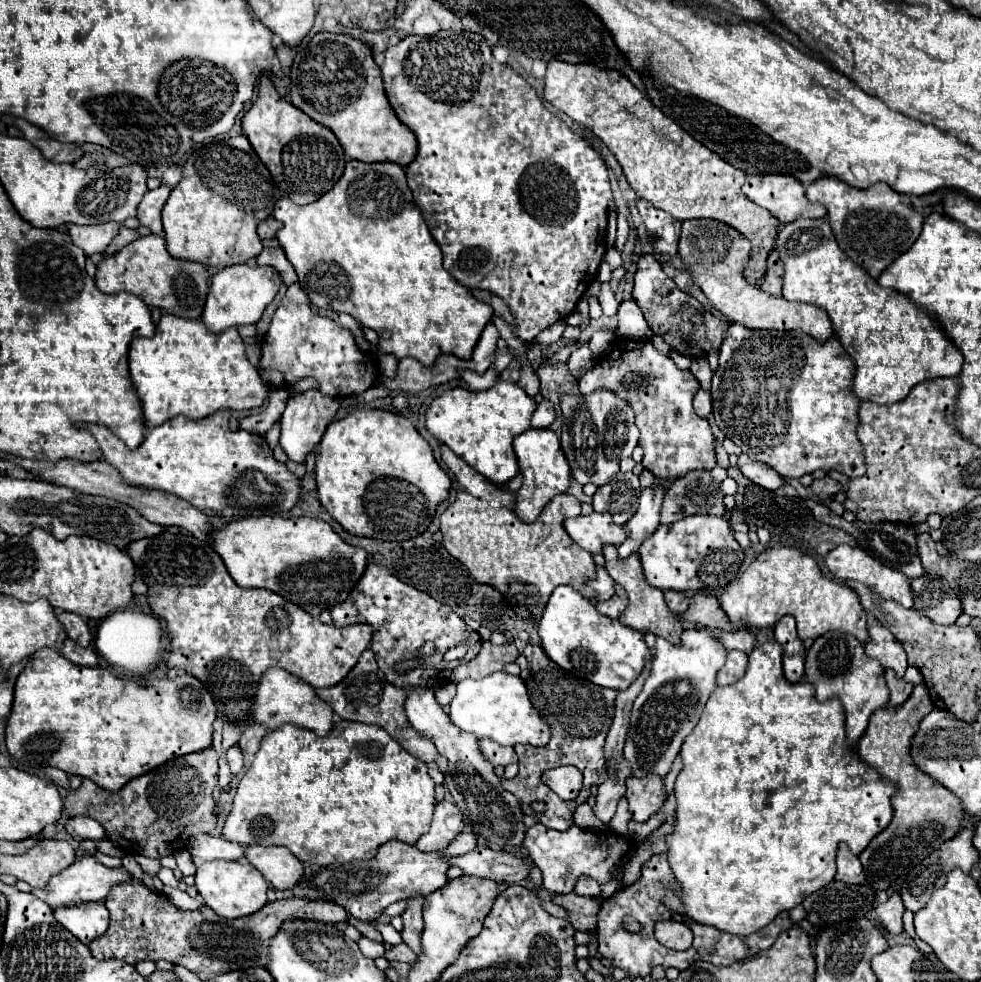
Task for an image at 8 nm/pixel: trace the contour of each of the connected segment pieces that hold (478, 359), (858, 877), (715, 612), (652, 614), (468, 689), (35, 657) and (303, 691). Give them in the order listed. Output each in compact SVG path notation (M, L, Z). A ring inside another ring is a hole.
M488 324L481 334L471 359L461 359L461 361L467 361L467 369L475 371L480 375L483 374L494 361L499 338L500 335L496 327L493 324Z
M839 843L835 879L843 881L843 883L851 883L851 885L863 885L863 881L865 881L865 871L861 867L859 857L853 855L845 843Z
M695 593L691 597L691 605L683 615L683 619L695 627L699 625L709 629L725 629L725 631L739 629L739 625L731 625L731 621L727 621L727 615L723 613L719 599L707 593Z
M605 545L603 547L603 555L605 555L605 569L607 573L619 583L623 585L623 589L627 591L629 595L629 607L625 609L625 613L619 617L619 621L631 629L637 629L641 633L655 633L657 637L663 637L671 643L679 643L679 637L683 633L683 625L679 621L679 617L667 607L665 603L665 597L663 597L663 591L647 585L645 577L643 577L643 567L641 567L641 561L639 561L639 555L637 553L631 553L631 557L627 559L619 559L617 557L617 547L615 545Z
M505 671L491 673L483 679L463 679L457 683L457 695L451 701L449 709L451 721L473 735L489 737L497 741L499 745L517 745L517 743L529 743L535 747L547 745L551 739L551 729L539 715L539 711L531 705L527 687L521 677L509 675Z
M53 649L35 651L15 683L13 707L7 717L7 751L17 761L49 765L69 775L95 781L107 791L119 791L127 781L163 765L173 757L203 751L211 745L215 703L199 679L183 673L175 679L137 683L119 679L103 667L79 667Z
M273 667L263 675L263 679L257 687L257 695L253 699L253 713L251 713L251 719L247 725L253 725L253 723L261 723L267 729L277 729L283 723L295 723L299 727L307 727L307 729L315 731L317 735L327 735L335 725L335 713L333 713L331 705L327 705L323 699L317 697L317 693L311 685L307 685L299 677L291 675L289 671Z

